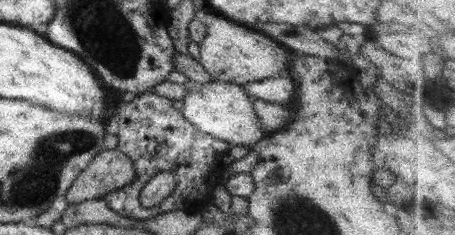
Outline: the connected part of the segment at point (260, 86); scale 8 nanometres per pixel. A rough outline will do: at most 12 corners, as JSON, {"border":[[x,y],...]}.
{"border":[[288,73],[243,86],[254,98],[285,105],[297,90]]}

